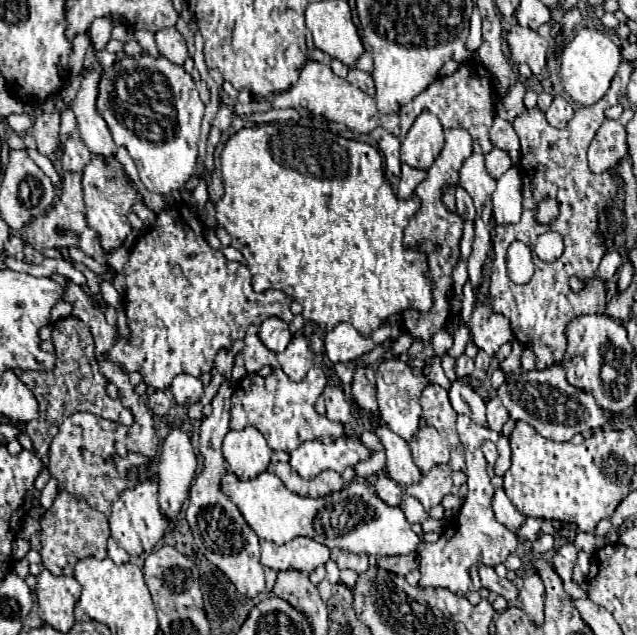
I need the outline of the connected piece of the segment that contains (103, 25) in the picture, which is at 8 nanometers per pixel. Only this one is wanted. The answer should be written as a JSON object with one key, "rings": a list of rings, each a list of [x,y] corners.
{"rings":[[[99,17],[99,19],[93,21],[93,25],[89,29],[89,37],[95,43],[97,51],[107,45],[107,41],[111,37],[111,29],[113,29],[113,25],[111,25],[111,21],[107,17]]]}

